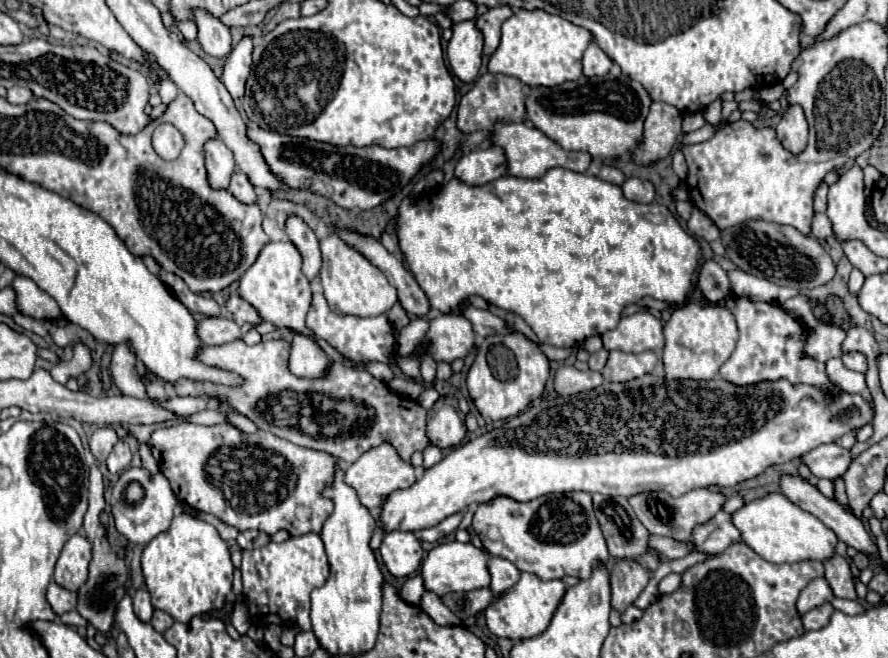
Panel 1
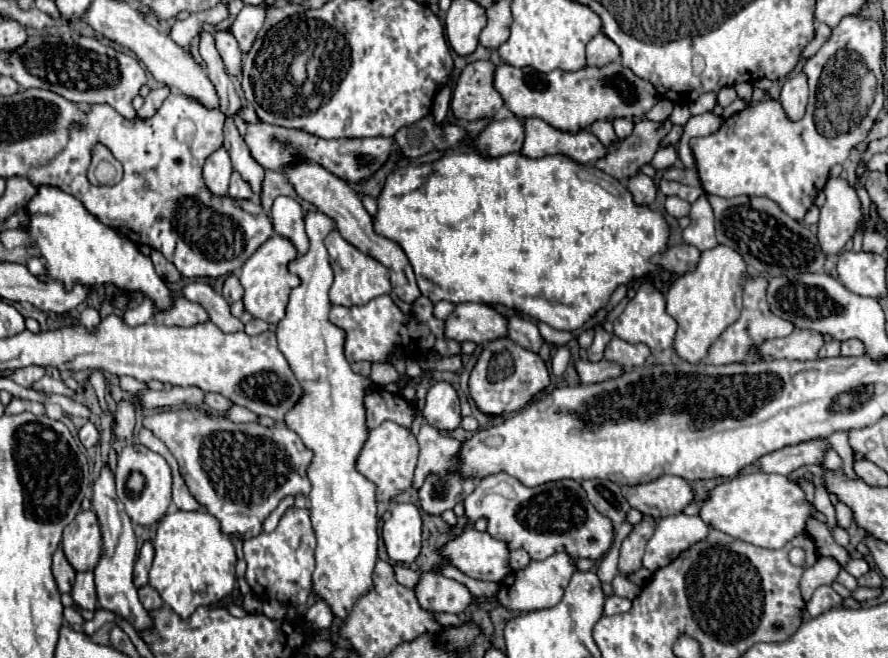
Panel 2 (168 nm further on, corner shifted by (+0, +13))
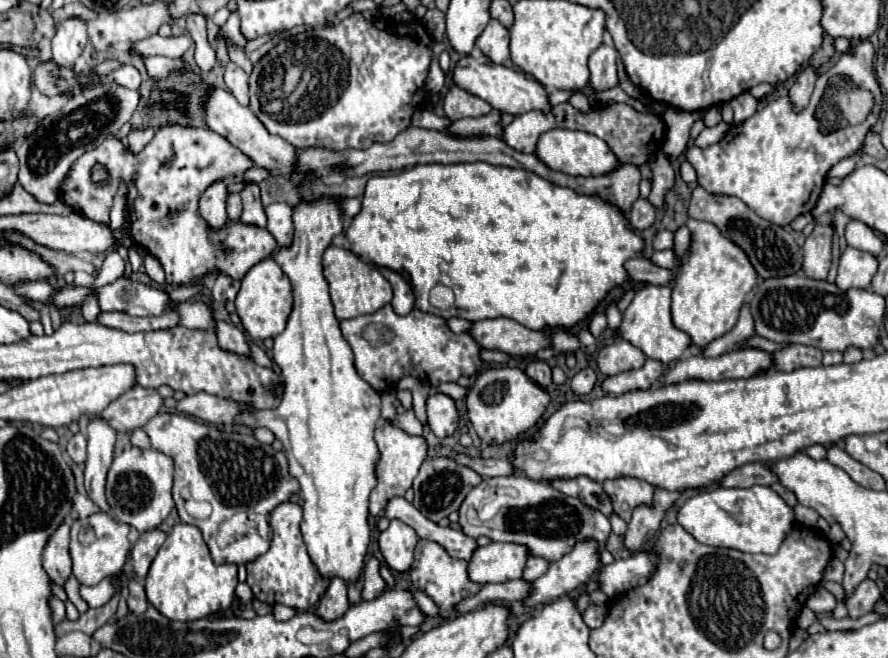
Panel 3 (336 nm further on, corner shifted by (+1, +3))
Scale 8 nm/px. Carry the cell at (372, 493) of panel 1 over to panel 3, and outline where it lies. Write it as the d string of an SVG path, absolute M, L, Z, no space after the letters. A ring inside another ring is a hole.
M382 423L378 429L376 429L376 445L378 445L378 451L380 451L380 459L376 463L376 479L377 485L374 487L374 491L370 494L369 511L371 516L376 516L384 509L384 505L388 503L386 499L392 499L392 497L402 497L410 487L412 487L412 481L426 457L426 441L424 437L412 437L408 433L404 433L400 427L394 427L392 423Z

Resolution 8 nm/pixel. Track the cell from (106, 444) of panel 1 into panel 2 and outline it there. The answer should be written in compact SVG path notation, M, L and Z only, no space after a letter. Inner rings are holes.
M87 421L87 423L79 429L77 437L79 437L79 441L83 443L85 449L91 449L91 447L97 445L97 441L99 441L99 431L97 431L97 427L95 427L93 423Z

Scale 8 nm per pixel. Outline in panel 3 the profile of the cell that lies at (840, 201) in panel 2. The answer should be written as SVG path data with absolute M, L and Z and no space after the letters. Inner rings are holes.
M816 225L812 235L806 239L804 251L804 273L812 279L826 279L832 265L832 237L834 225Z

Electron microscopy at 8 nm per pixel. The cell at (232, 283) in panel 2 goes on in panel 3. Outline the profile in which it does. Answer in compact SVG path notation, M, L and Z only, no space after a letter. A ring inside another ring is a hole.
M218 275L214 289L212 289L212 297L218 303L226 303L226 301L234 301L238 291L240 291L240 281L230 279L226 275Z

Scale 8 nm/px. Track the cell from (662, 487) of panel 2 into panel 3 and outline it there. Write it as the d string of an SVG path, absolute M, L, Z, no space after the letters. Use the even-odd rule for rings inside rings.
M620 477L614 481L604 481L602 487L612 499L614 513L620 515L624 521L630 521L630 515L636 507L652 505L652 497L656 491L656 487L634 477Z

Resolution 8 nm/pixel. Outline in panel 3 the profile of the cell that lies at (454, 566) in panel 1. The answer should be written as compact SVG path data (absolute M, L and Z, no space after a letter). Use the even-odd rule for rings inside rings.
M490 543L478 547L468 561L468 577L474 583L506 583L522 577L528 551L516 543Z

